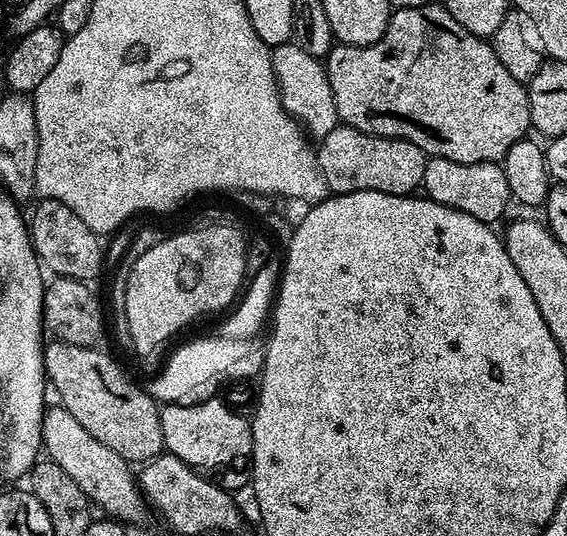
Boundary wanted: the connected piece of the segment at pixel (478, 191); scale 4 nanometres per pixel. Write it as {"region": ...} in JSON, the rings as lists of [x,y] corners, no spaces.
{"region":[[[444,157],[427,158],[421,190],[425,198],[448,205],[460,213],[468,213],[468,217],[476,217],[476,221],[491,225],[497,224],[506,206],[512,203],[508,177],[504,177],[504,169],[498,163],[461,163],[448,161]]]}

